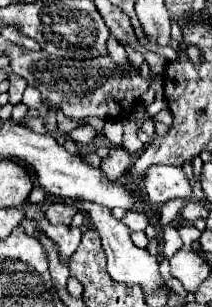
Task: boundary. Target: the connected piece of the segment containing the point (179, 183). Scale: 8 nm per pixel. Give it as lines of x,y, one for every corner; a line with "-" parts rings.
151,166
139,176
139,184
151,204
173,198
191,198
191,186
179,166

